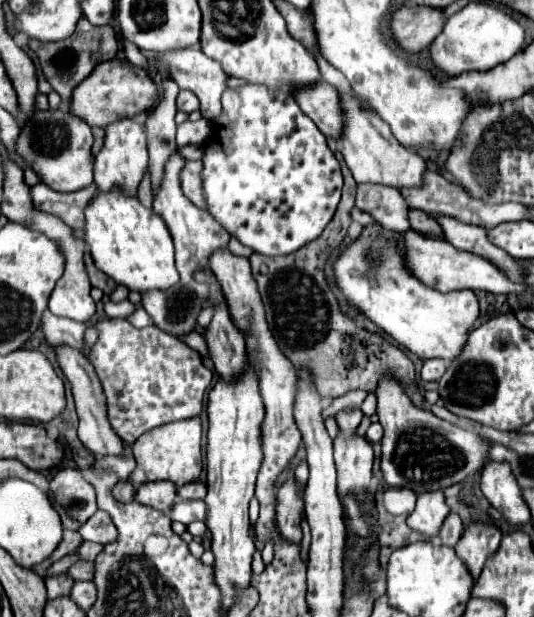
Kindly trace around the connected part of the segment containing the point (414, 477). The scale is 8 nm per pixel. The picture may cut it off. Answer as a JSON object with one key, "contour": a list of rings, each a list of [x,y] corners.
{"contour":[[[390,374],[380,378],[376,396],[378,416],[384,428],[382,474],[390,486],[410,488],[416,494],[442,490],[466,480],[484,466],[488,458],[488,442],[484,442],[476,430],[454,426],[446,420],[440,420],[432,412],[414,406],[406,390]]]}

